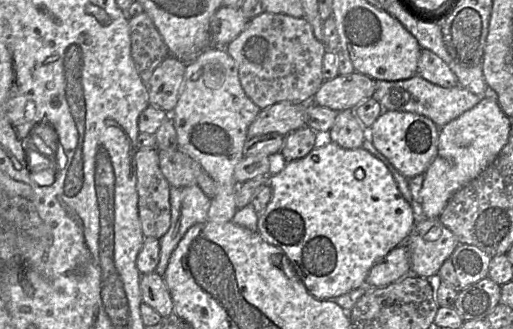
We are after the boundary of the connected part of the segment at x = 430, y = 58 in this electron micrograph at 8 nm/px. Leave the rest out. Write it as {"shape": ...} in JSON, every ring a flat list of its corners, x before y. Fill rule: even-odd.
{"shape":[[421,49,416,75,445,88,455,87,459,84,457,76,449,66,428,49]]}

